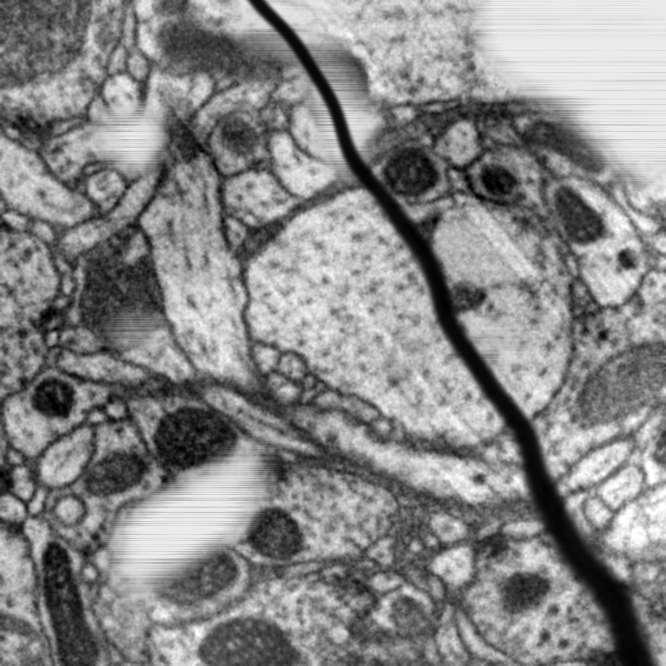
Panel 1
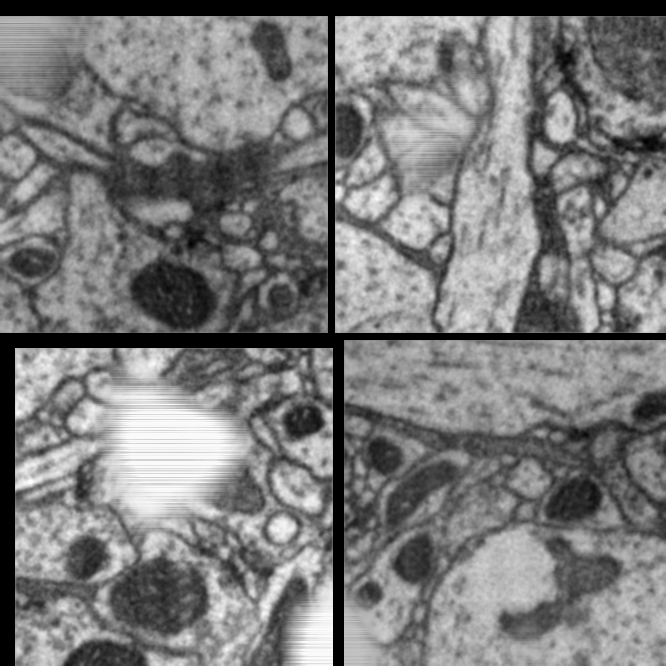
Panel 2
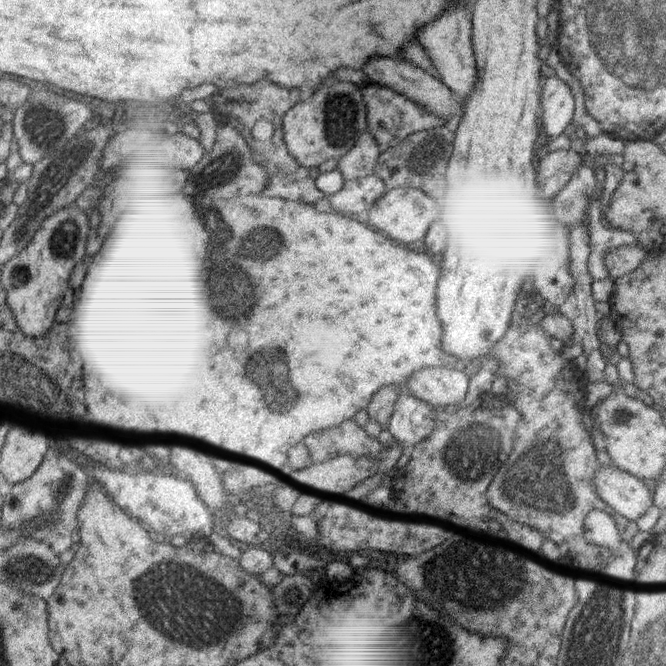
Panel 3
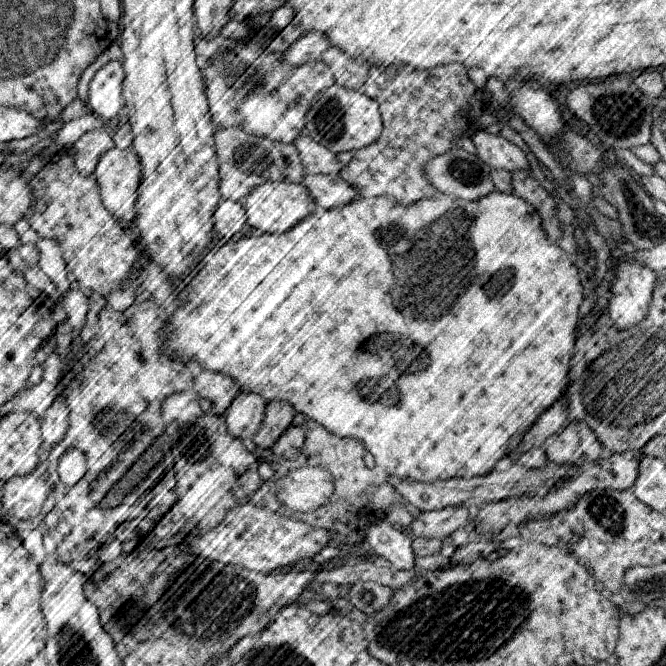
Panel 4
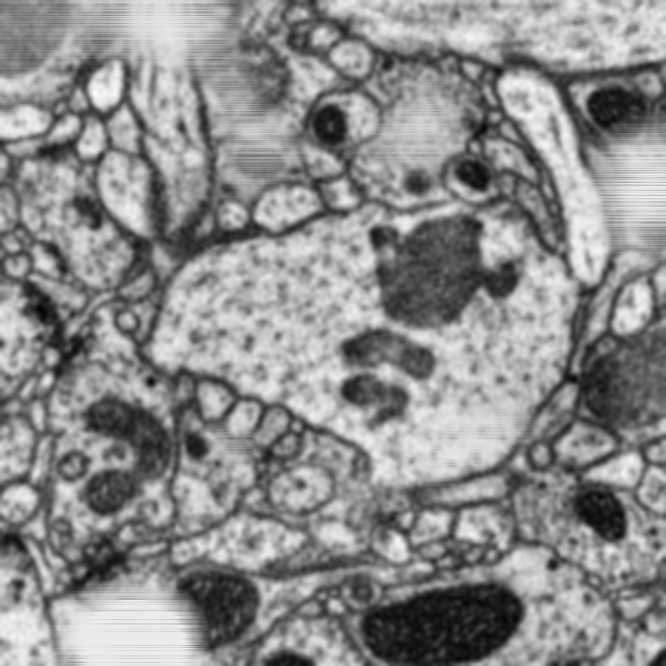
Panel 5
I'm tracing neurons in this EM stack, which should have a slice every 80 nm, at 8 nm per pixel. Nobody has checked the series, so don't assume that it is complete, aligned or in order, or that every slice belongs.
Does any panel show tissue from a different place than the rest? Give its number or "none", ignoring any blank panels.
none

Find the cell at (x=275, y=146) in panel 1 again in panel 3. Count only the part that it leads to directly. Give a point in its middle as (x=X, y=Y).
(x=354, y=197)

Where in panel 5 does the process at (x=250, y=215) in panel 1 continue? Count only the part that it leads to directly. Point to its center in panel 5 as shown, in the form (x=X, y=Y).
(x=281, y=207)

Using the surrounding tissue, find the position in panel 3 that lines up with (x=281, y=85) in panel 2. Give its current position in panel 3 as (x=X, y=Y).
(x=283, y=416)

